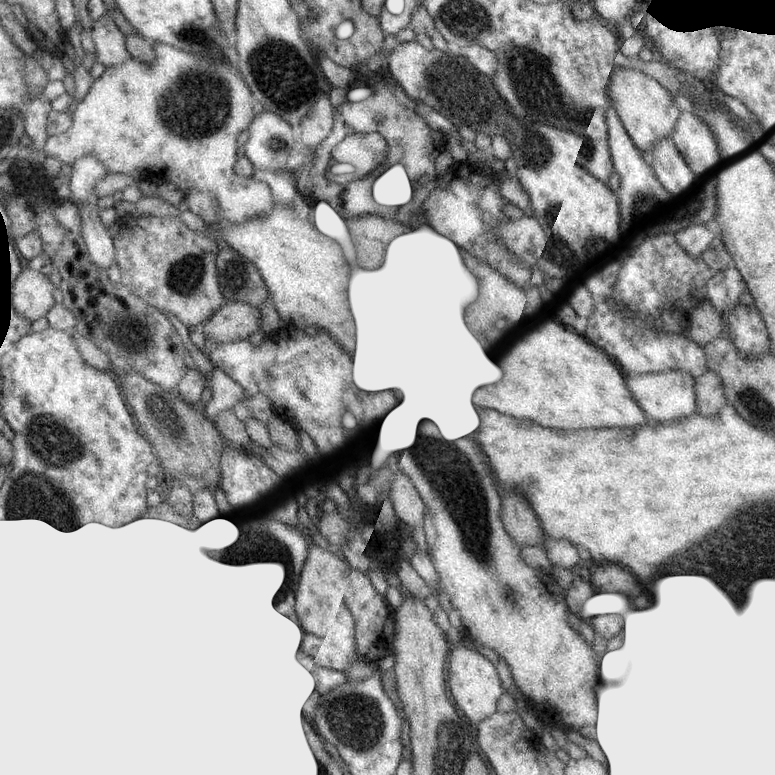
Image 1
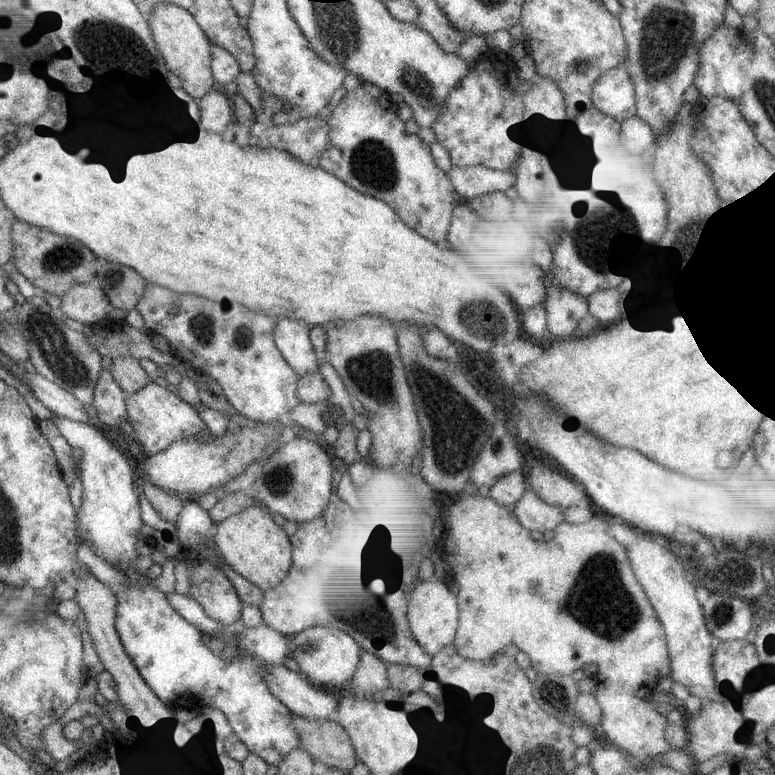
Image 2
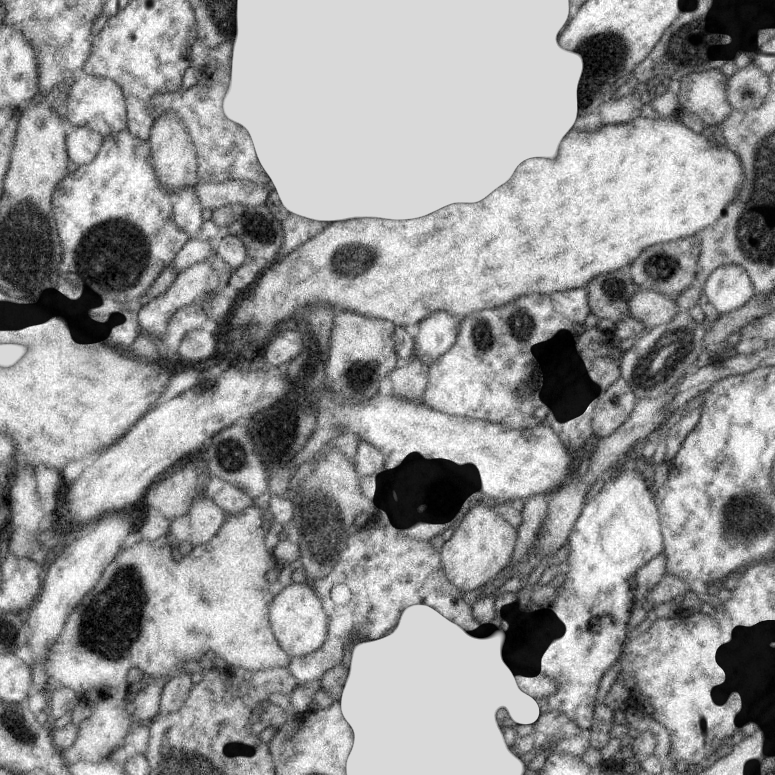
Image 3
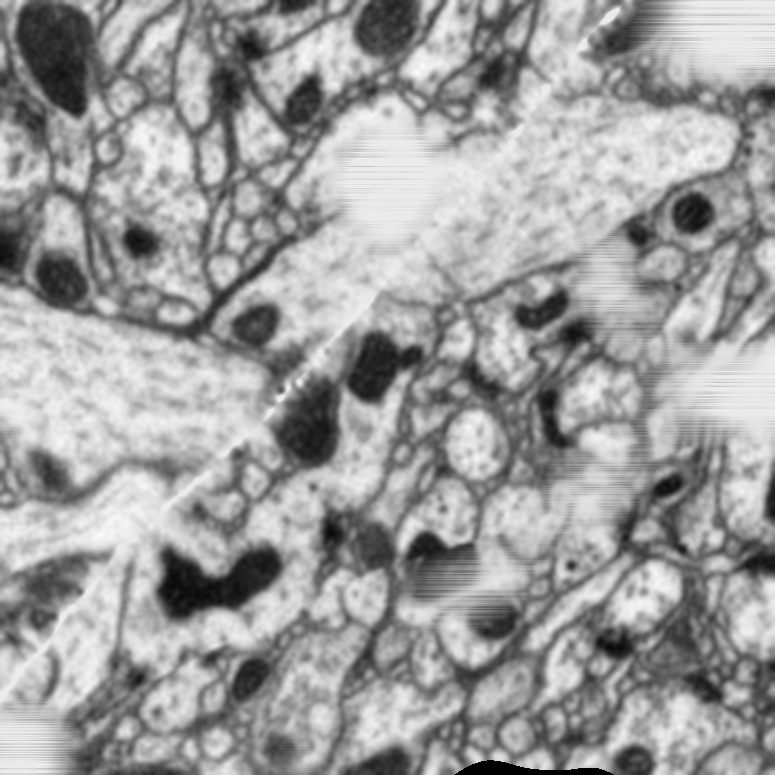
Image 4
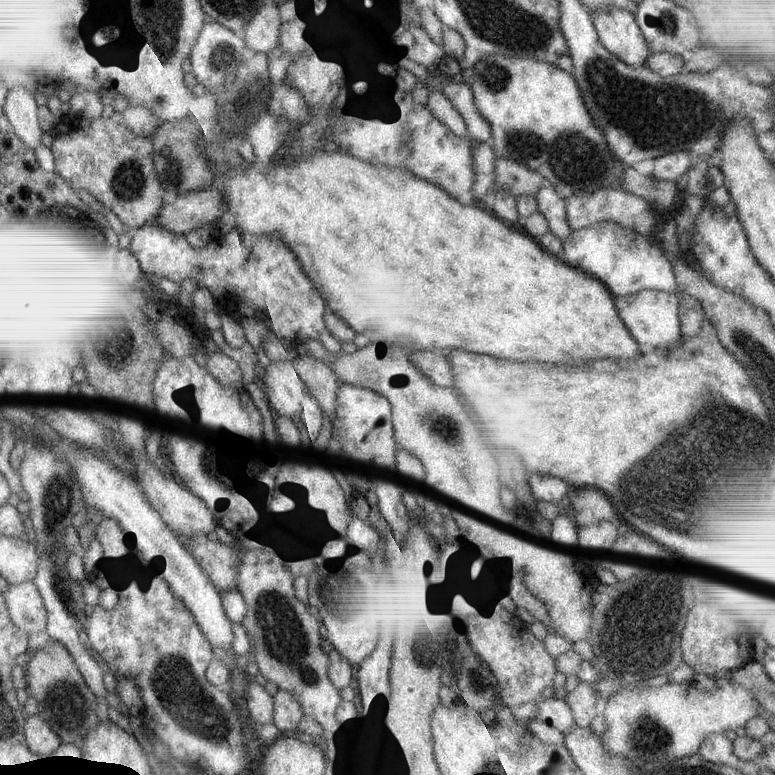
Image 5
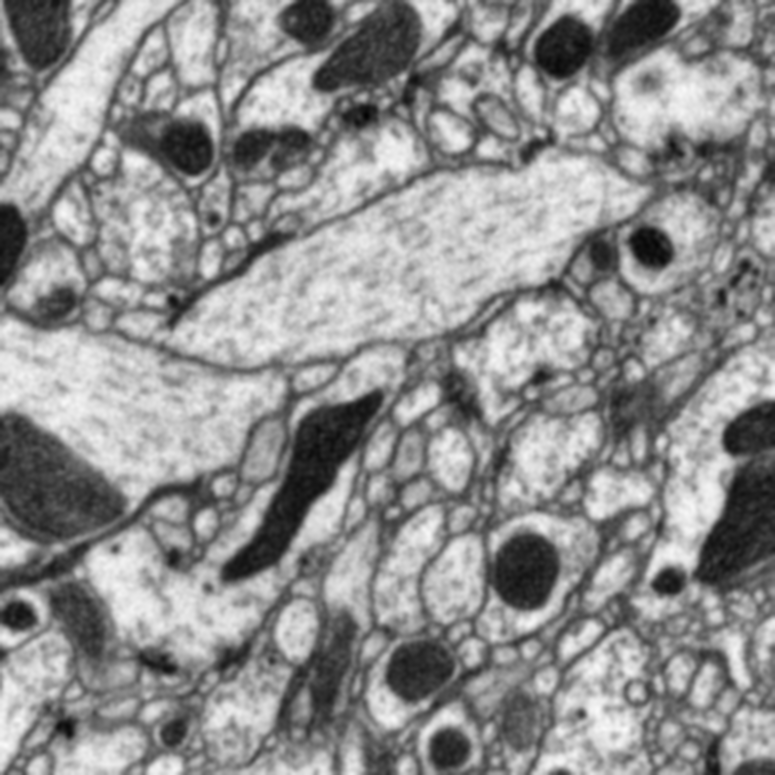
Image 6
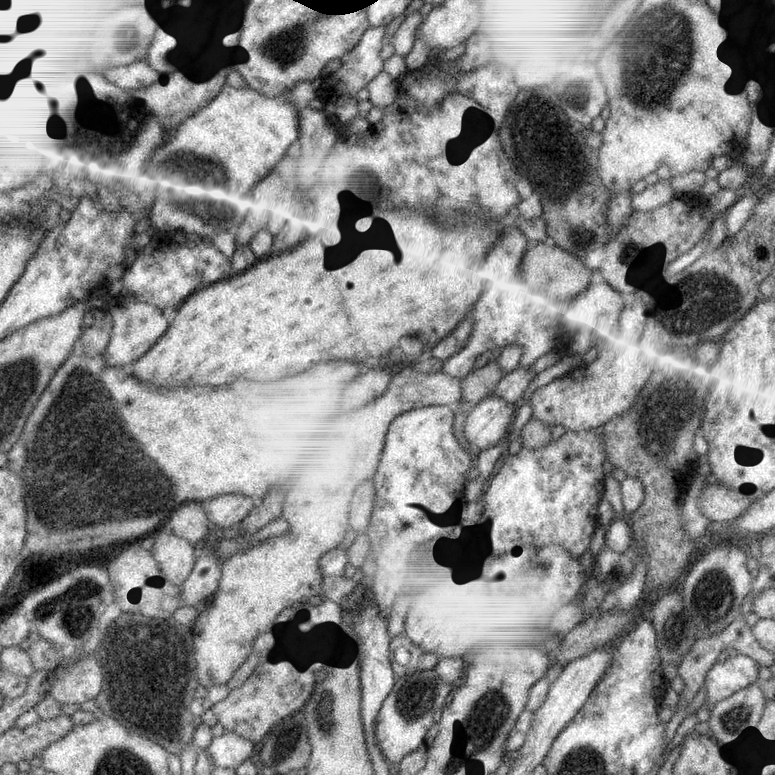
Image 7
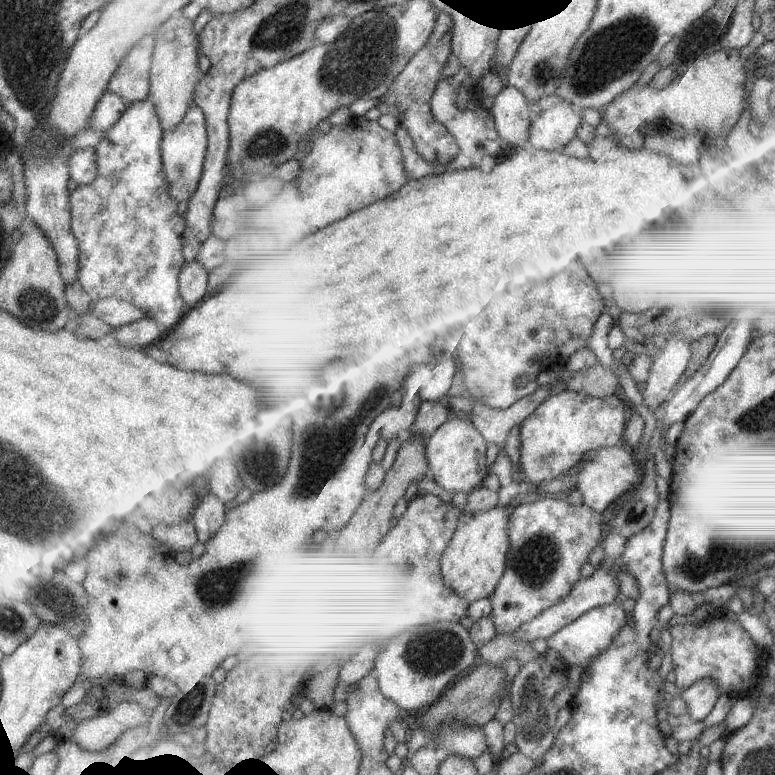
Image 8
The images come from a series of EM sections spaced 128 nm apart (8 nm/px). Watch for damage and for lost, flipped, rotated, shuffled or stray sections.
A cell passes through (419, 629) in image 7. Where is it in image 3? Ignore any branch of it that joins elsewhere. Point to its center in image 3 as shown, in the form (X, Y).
(483, 544)

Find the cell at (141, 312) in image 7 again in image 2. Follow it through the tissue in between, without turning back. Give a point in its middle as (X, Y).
(562, 309)

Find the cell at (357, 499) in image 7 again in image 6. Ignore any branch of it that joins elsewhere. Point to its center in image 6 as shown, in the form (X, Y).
(381, 451)

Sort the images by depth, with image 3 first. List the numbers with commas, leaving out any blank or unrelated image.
3, 2, 4, 8, 6, 1, 5, 7

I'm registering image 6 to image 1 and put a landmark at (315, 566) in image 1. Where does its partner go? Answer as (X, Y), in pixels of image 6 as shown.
(468, 562)

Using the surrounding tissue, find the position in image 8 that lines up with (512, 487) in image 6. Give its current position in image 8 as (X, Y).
(526, 474)

